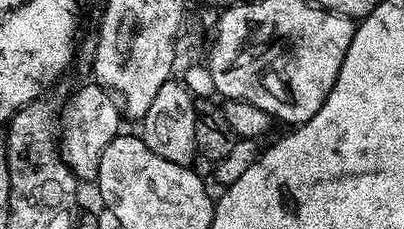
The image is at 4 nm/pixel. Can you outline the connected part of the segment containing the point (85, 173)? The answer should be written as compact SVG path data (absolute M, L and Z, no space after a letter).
M89 82L74 93L61 109L60 143L61 158L71 168L72 174L84 183L93 183L98 174L102 152L110 140L121 131L122 112L115 97L103 86Z

